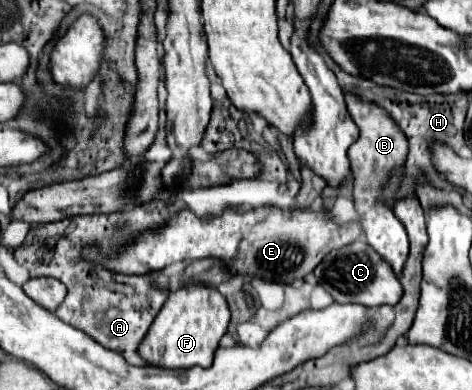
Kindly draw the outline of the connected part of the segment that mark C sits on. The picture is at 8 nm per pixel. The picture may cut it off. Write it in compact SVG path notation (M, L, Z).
M365 240L353 242L351 246L327 254L327 258L323 258L323 262L315 268L315 278L319 286L323 286L333 296L333 300L341 304L357 302L369 308L379 308L383 304L399 302L403 294L403 288L399 286L391 266Z

